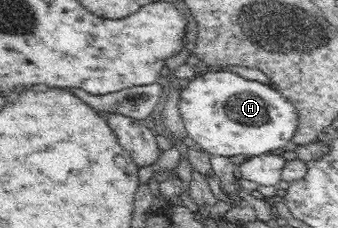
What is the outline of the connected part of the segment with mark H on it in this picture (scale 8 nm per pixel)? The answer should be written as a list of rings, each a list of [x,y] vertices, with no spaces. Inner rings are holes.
[[[206,72],[181,91],[180,113],[189,137],[212,155],[229,157],[239,166],[247,157],[281,152],[294,138],[299,114],[270,84],[250,81],[232,72]]]

